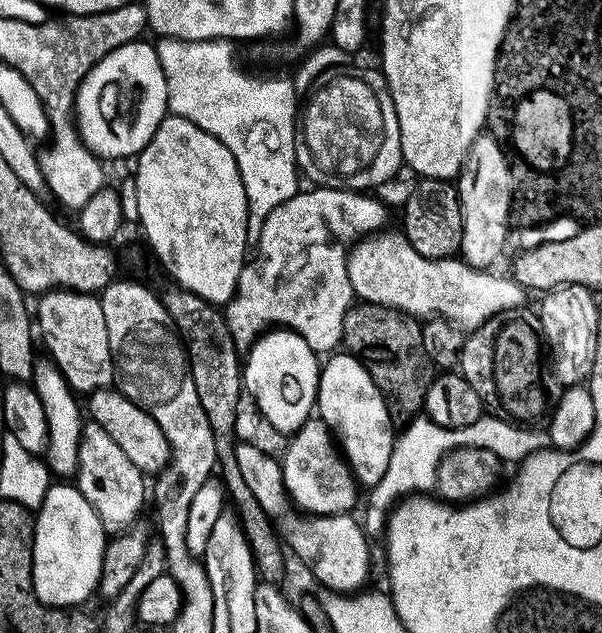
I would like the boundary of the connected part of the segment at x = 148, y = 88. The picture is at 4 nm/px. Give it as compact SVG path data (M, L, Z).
M144 39L130 41L91 67L76 91L74 117L83 143L102 161L139 156L168 114L168 86L155 46Z

